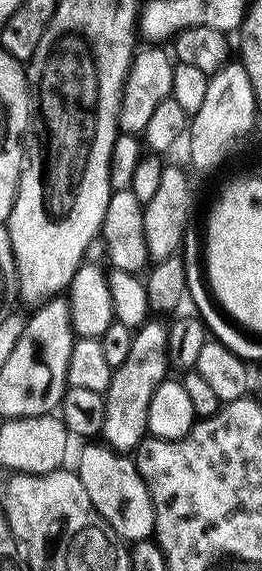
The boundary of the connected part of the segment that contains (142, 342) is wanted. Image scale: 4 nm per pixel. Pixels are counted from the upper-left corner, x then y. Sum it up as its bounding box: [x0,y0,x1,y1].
[102,319,169,454]

